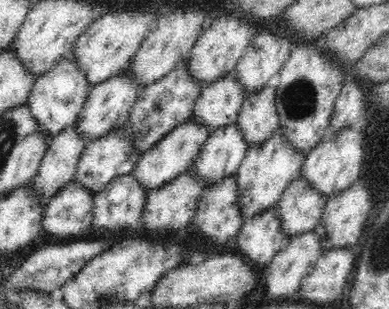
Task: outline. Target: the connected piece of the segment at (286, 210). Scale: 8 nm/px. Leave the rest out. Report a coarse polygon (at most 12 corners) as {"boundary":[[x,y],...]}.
{"boundary":[[302,178],[277,202],[287,239],[315,230],[326,197]]}

